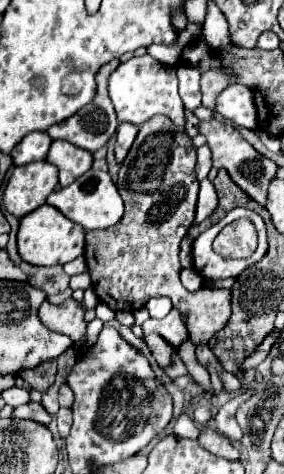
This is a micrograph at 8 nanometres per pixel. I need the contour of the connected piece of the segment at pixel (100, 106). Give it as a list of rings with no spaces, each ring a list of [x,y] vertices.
[[[111,60],[109,64],[103,64],[97,72],[97,90],[95,90],[95,98],[81,110],[77,110],[77,116],[71,116],[67,120],[63,120],[61,124],[55,124],[47,130],[47,134],[53,138],[53,140],[67,140],[83,150],[89,150],[89,152],[95,152],[99,150],[101,146],[105,146],[109,142],[109,138],[115,134],[119,122],[117,122],[117,116],[115,116],[115,110],[113,110],[113,104],[109,100],[109,94],[107,94],[107,80],[109,80],[109,74],[119,66],[119,60]]]

